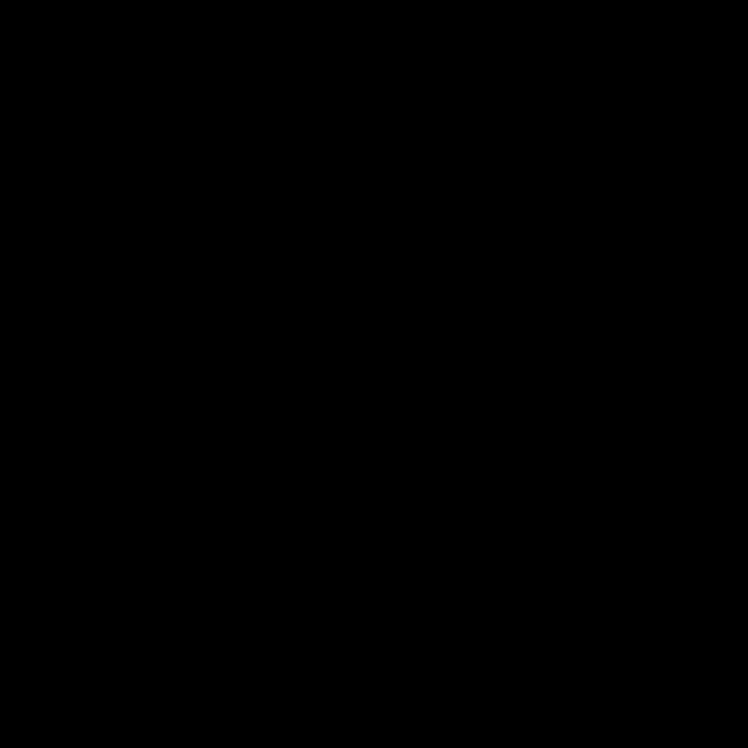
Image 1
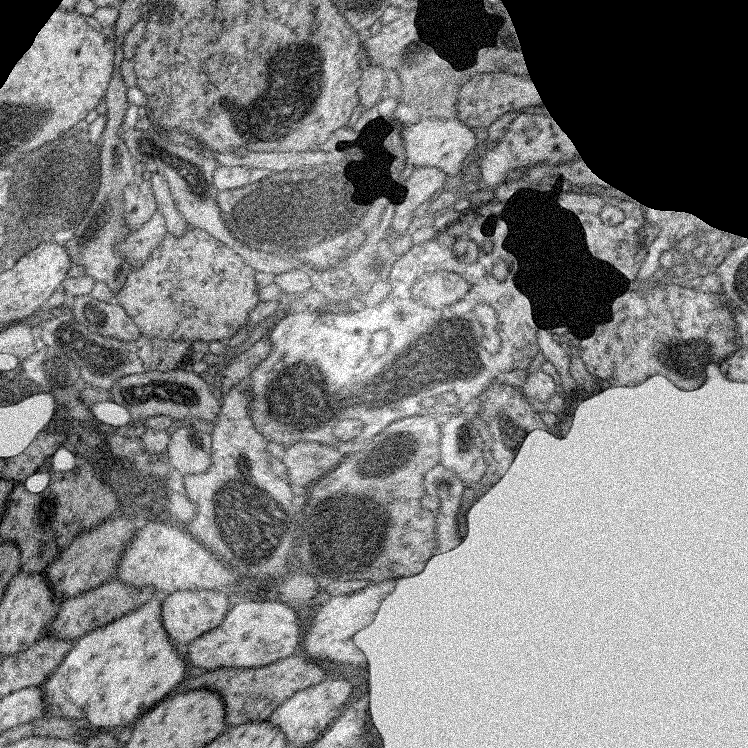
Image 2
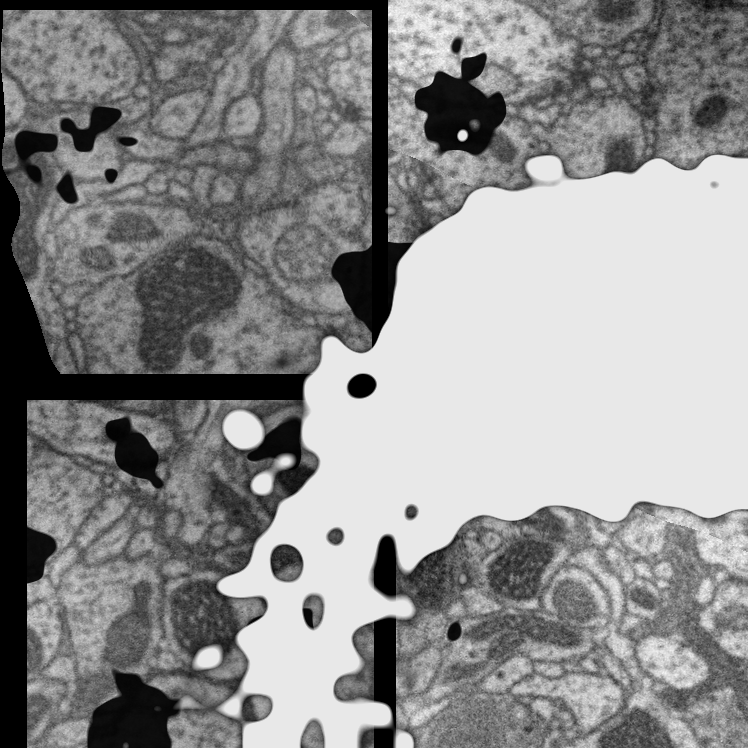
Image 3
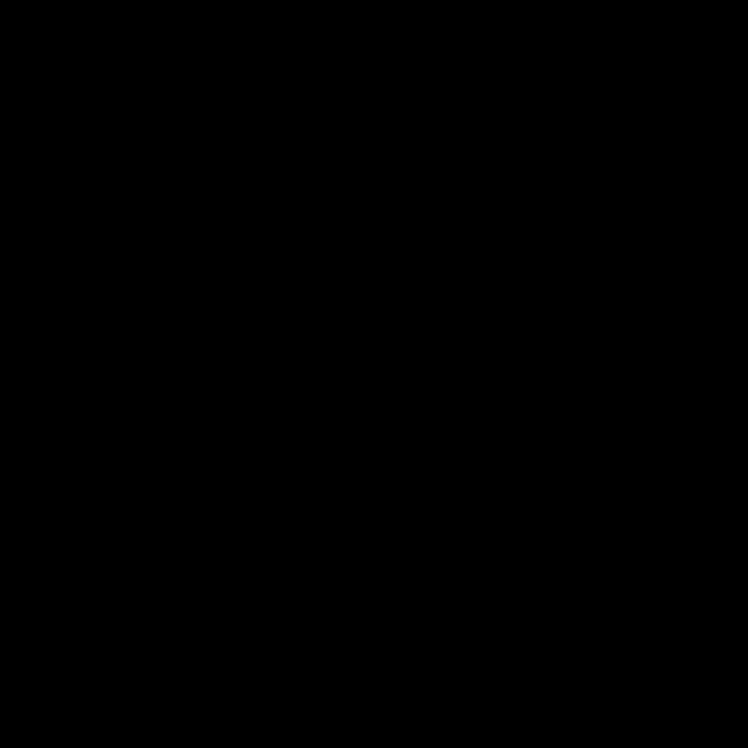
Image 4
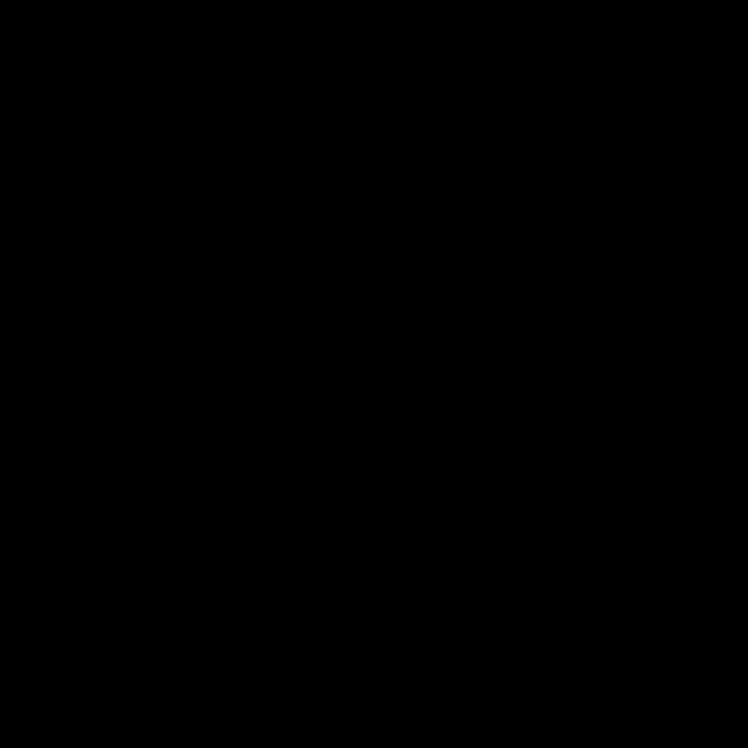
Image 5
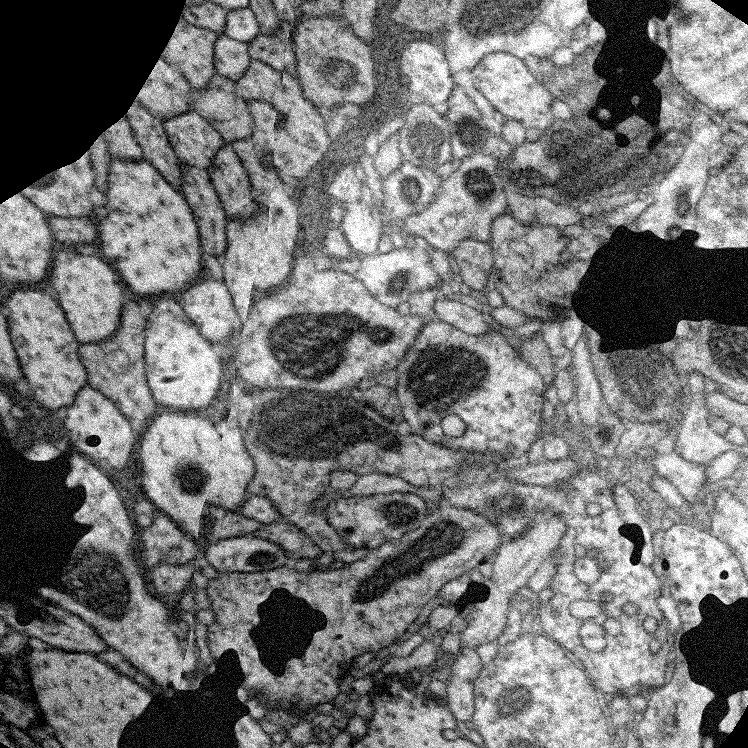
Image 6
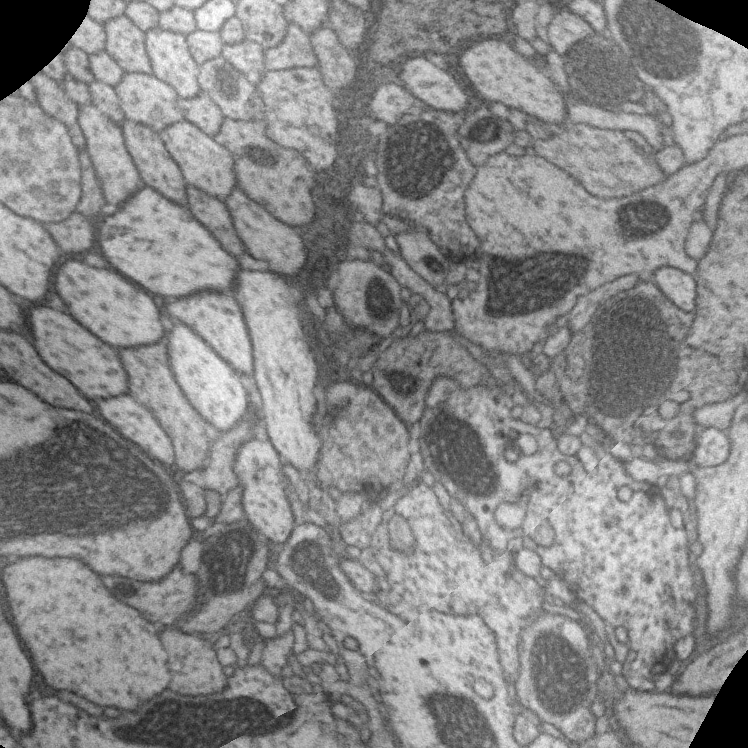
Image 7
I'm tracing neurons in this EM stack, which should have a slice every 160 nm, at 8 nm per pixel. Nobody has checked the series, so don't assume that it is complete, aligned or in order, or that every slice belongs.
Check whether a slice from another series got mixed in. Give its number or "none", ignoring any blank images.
none

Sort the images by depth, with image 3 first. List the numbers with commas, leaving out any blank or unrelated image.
3, 6, 2, 7

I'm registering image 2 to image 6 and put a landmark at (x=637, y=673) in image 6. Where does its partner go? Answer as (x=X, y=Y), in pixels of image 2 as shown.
(x=624, y=238)

